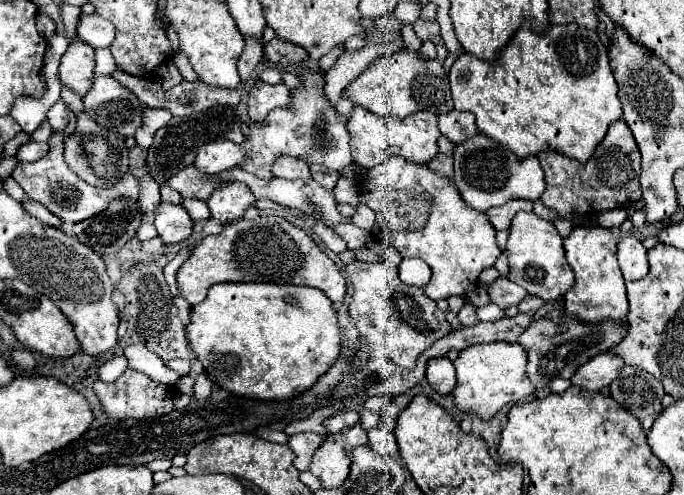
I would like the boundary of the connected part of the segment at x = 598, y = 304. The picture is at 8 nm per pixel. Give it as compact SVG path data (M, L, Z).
M574 227L574 231L564 239L564 249L576 275L576 285L564 297L566 313L576 313L582 321L624 319L628 315L628 299L624 277L616 261L618 247L612 231L604 227Z

